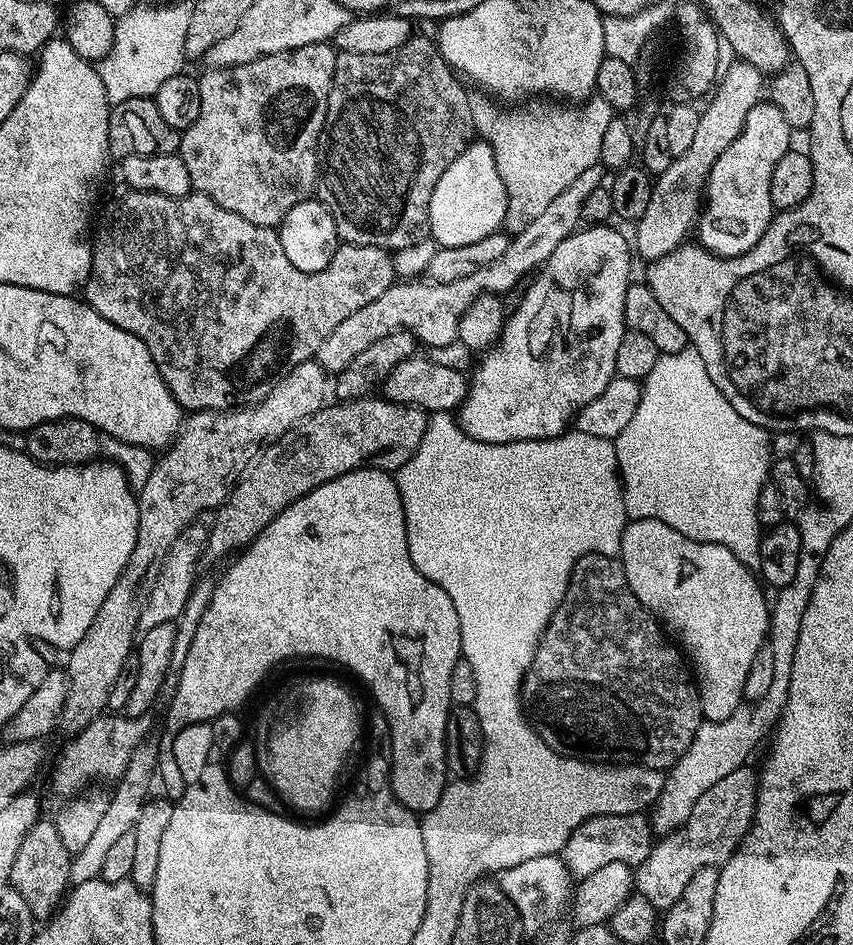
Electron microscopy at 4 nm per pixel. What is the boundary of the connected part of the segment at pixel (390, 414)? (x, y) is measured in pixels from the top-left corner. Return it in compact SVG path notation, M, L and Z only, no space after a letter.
M385 398L376 399L329 403L319 408L310 419L303 420L299 428L289 432L281 440L267 445L255 463L232 487L226 502L215 509L210 538L204 547L205 557L209 561L220 560L227 552L235 553L243 546L251 544L270 521L278 518L282 510L286 510L286 506L342 474L352 472L355 468L377 468L395 474L403 464L410 462L410 458L422 442L422 434L426 434L429 413L414 405L396 404Z

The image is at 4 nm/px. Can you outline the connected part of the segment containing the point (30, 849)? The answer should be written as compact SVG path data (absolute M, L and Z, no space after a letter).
M41 818L28 831L26 838L22 838L22 846L18 849L18 856L14 858L14 868L10 870L10 886L18 890L22 898L26 898L26 906L30 906L33 916L51 917L69 889L71 865L72 856L66 846L62 846L62 838L58 838L55 823L51 819Z

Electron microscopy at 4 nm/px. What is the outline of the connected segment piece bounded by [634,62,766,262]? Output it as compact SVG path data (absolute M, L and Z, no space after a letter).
M735 62L719 77L718 85L707 101L709 104L703 105L692 144L684 153L674 156L670 166L666 166L666 170L655 177L646 214L641 220L635 221L634 252L639 259L641 256L644 262L657 260L689 239L688 231L691 228L693 231L702 208L710 170L714 170L714 162L722 158L722 150L726 150L726 146L730 146L730 142L742 134L742 126L746 126L746 114L750 114L754 105L761 103L765 84L765 74L745 62Z

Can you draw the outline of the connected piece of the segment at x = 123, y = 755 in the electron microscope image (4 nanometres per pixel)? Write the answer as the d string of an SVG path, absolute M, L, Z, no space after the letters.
M101 714L91 720L81 732L75 733L69 739L72 741L65 746L64 753L56 764L57 790L64 795L64 798L68 798L95 785L92 784L95 780L109 780L109 782L119 780L130 762L130 756L149 735L148 722L147 719L127 714Z

